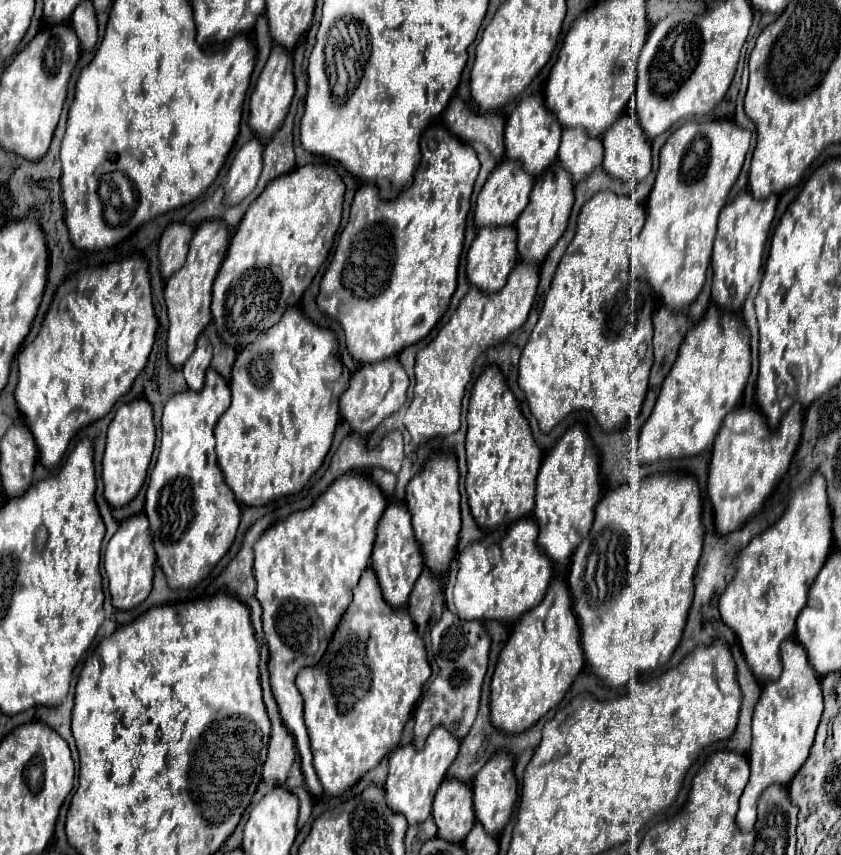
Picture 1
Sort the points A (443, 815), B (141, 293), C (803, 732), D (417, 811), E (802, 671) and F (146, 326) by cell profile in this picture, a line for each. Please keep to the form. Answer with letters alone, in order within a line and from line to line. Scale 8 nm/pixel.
A
B F
C E
D

